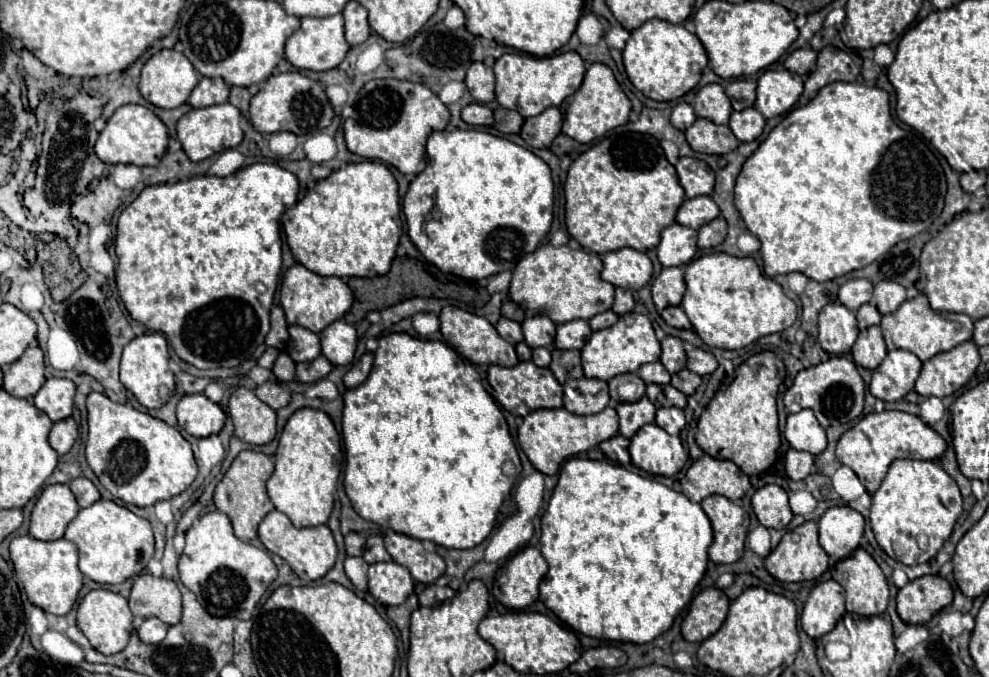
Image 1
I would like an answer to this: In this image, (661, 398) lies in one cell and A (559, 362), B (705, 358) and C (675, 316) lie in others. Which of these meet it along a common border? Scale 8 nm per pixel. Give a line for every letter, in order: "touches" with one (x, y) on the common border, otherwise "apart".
A: apart
B: apart
C: apart

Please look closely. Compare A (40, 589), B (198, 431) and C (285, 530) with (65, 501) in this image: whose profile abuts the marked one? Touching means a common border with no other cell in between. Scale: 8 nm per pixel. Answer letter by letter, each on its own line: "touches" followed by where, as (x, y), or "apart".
A: touches (43, 540)
B: apart
C: apart

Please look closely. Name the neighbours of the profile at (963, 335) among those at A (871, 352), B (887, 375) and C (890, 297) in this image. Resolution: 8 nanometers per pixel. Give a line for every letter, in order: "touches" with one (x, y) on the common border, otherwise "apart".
A: touches (883, 337)
B: touches (908, 351)
C: touches (900, 304)

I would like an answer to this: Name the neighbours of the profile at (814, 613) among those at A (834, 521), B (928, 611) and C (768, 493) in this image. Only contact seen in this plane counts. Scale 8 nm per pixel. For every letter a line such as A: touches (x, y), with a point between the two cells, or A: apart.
A: apart
B: apart
C: apart

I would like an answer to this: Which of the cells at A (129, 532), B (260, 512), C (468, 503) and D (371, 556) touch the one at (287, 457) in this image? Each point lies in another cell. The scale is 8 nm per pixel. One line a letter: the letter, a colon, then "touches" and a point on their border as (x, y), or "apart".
A: apart
B: touches (267, 481)
C: touches (342, 448)
D: apart

